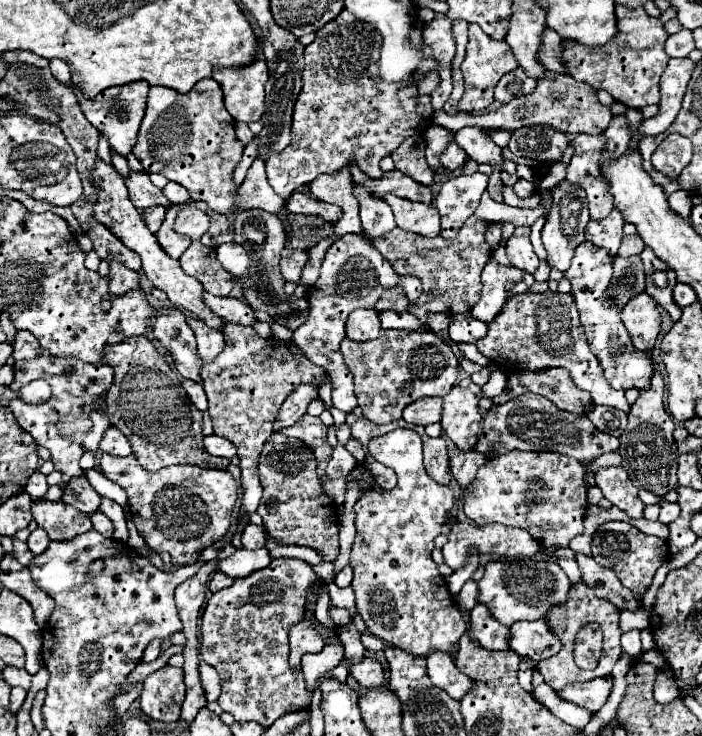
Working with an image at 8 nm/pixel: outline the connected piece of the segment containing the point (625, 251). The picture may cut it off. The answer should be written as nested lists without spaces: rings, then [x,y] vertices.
[[[624,235],[620,251],[618,251],[618,257],[640,255],[642,251],[644,251],[644,241],[640,239],[640,235]]]

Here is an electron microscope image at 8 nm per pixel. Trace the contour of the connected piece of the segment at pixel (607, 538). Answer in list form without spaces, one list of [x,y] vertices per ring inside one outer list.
[[[610,521],[610,523],[600,525],[600,529],[596,531],[594,541],[592,541],[592,557],[596,559],[596,563],[612,569],[618,575],[620,583],[626,589],[630,589],[638,601],[652,585],[652,579],[654,579],[654,573],[658,571],[658,567],[664,561],[668,561],[668,555],[670,555],[670,551],[668,551],[666,541],[644,535],[636,527],[632,527],[630,523],[624,523],[624,521]]]

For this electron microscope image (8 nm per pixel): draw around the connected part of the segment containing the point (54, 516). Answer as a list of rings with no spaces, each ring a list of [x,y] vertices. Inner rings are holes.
[[[36,501],[32,505],[32,515],[38,527],[48,533],[50,541],[70,541],[92,529],[90,517],[62,501]]]

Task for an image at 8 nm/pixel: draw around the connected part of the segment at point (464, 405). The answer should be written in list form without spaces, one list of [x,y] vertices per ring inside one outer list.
[[[464,377],[444,397],[440,423],[442,423],[444,433],[462,451],[472,449],[478,441],[480,421],[482,421],[482,415],[478,411],[480,399],[482,399],[482,391],[470,377]]]

